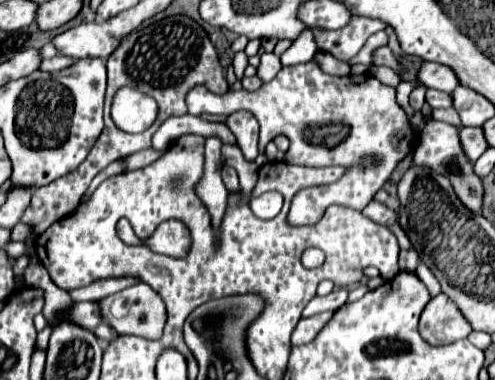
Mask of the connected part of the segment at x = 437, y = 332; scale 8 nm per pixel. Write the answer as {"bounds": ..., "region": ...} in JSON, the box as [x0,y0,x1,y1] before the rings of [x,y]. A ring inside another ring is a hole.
{"bounds":[420,294,472,346],"region":[[[444,294],[434,296],[420,316],[420,336],[432,346],[466,338],[472,332],[472,326],[456,308],[458,306]]]}

